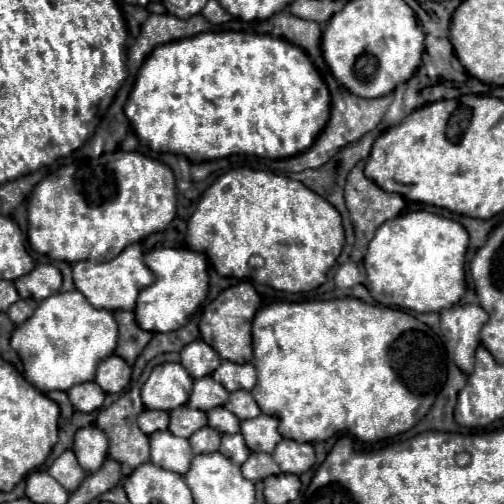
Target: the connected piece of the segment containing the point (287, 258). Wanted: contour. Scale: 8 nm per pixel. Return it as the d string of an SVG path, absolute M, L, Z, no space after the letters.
M235 168L217 178L201 196L197 210L187 224L187 246L205 252L219 276L253 280L285 292L307 292L327 280L329 268L337 262L343 244L343 224L339 212L305 184L265 170Z

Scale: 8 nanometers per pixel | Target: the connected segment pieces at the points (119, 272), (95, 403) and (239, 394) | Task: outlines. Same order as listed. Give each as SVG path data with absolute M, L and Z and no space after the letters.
M129 244L117 258L109 262L75 262L73 264L73 282L75 288L89 300L91 306L103 310L133 310L137 294L141 288L153 282L153 272L143 262L143 246Z
M85 382L85 384L77 384L71 390L67 390L69 400L73 404L75 410L79 412L93 412L103 404L105 392L101 392L101 388L97 388L97 382Z
M247 390L231 392L229 394L229 402L225 404L225 408L229 408L229 412L233 412L239 420L249 420L249 418L261 414L257 402L253 400L251 392L247 392Z

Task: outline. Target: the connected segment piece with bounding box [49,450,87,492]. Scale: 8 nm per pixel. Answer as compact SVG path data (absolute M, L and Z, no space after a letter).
M65 450L49 468L49 474L67 490L67 492L75 492L83 478L85 478L85 470L81 468L81 464L77 464L77 458L73 456L73 450Z

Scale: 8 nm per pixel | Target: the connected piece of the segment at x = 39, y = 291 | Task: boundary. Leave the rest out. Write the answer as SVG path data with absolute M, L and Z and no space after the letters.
M39 264L29 274L15 280L15 288L21 298L33 298L37 302L49 298L61 288L61 272L53 264Z

